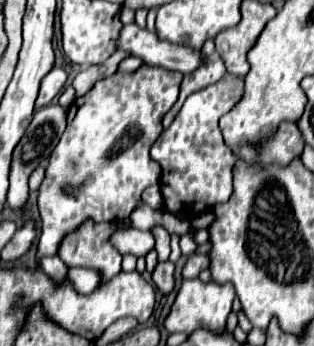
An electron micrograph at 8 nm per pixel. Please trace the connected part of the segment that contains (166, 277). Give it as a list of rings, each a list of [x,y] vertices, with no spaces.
[[[158,262],[154,272],[152,272],[152,282],[156,284],[156,288],[164,294],[168,294],[174,288],[174,264],[168,262]]]

